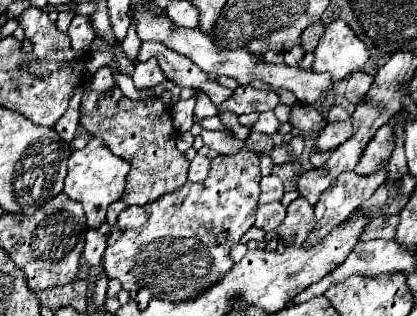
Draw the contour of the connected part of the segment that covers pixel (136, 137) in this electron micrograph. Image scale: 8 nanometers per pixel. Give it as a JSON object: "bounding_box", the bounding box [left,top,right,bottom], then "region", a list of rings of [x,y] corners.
{"bounding_box":[80,67,190,205],"region":[[[110,67],[98,69],[90,79],[90,91],[84,91],[80,105],[82,127],[104,141],[104,145],[130,163],[126,177],[126,191],[122,201],[128,205],[146,205],[156,201],[160,195],[180,189],[188,179],[190,161],[176,149],[176,131],[172,127],[170,109],[162,99],[130,101],[120,93]]]}

